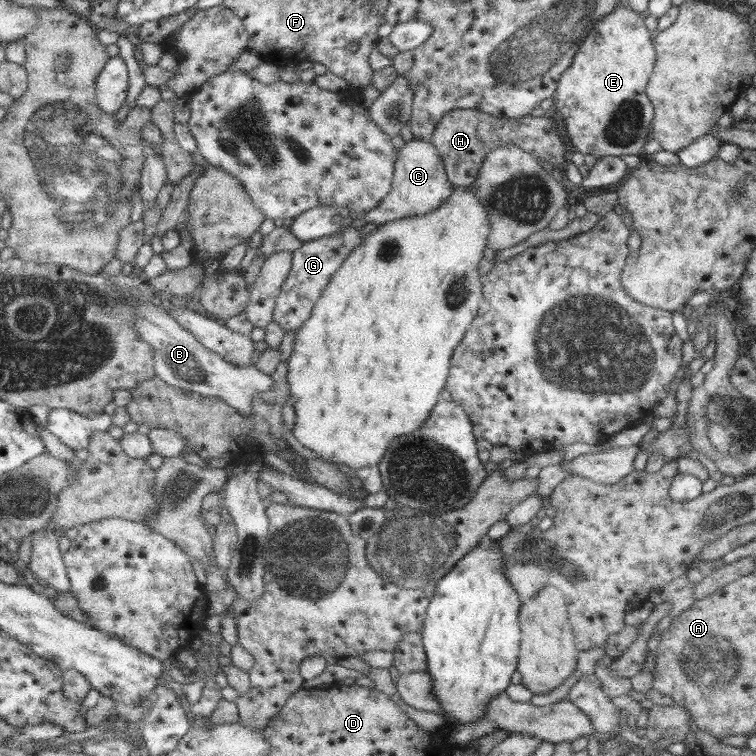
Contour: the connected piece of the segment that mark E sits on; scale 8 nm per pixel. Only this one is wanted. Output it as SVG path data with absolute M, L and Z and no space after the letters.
M619 2L614 6L612 11L604 14L597 22L593 23L589 32L585 35L582 43L578 46L578 49L573 54L570 65L560 74L557 82L557 87L554 95L551 97L553 108L559 111L559 114L565 120L565 130L569 142L573 145L573 148L582 155L591 154L595 158L604 156L621 156L621 154L634 154L644 156L643 143L649 138L651 123L653 118L653 107L647 98L645 86L649 80L652 68L655 62L655 51L652 45L652 38L649 35L648 30L643 25L643 14L639 14L637 11L631 10L624 2Z

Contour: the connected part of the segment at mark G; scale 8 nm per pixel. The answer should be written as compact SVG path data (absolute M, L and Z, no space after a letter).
M359 228L347 229L342 233L305 242L299 250L293 252L293 270L281 288L274 312L274 321L283 327L285 333L299 333L299 329L311 319L313 308L321 299L323 291L329 287L334 274L344 266L353 250L364 244L366 235Z

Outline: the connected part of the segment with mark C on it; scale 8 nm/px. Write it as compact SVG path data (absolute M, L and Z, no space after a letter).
M412 138L398 152L396 173L389 193L381 204L365 214L364 220L369 223L385 224L401 220L408 216L421 216L437 210L452 195L452 182L446 171L443 157L432 142Z

